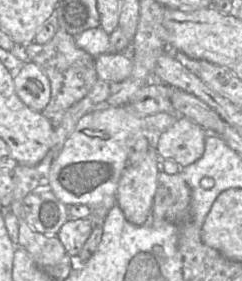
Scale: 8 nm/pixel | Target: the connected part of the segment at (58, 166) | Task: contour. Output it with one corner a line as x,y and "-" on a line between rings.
124,106
109,107
82,116
52,162
49,188
67,206
97,206
105,197
115,196
120,176
128,163
131,145
144,136
149,140
150,148
155,149
158,135
172,126
176,119
174,112
136,115

